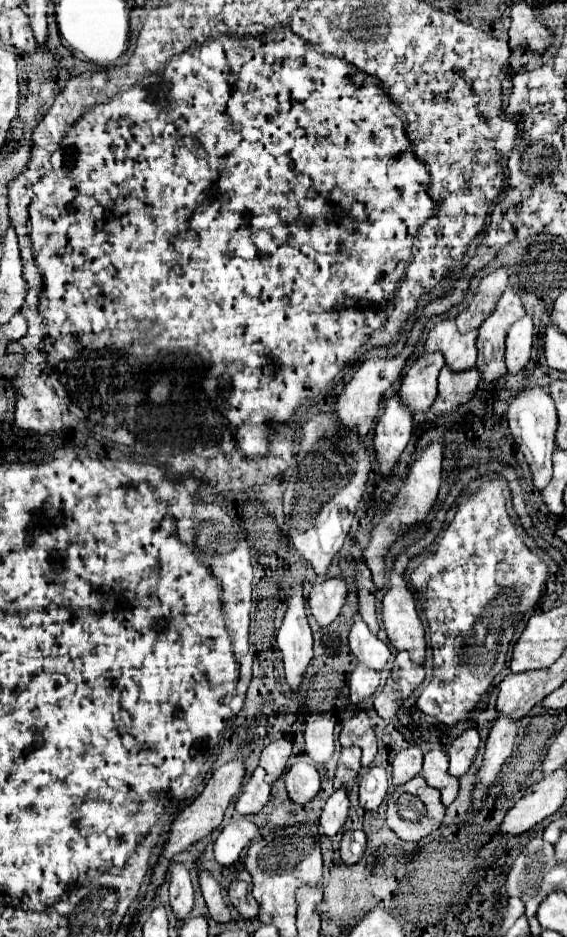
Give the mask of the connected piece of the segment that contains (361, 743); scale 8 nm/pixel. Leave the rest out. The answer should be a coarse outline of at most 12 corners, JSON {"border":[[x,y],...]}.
{"border":[[363,709],[343,725],[339,743],[363,749],[363,767],[377,755],[377,737]]}

